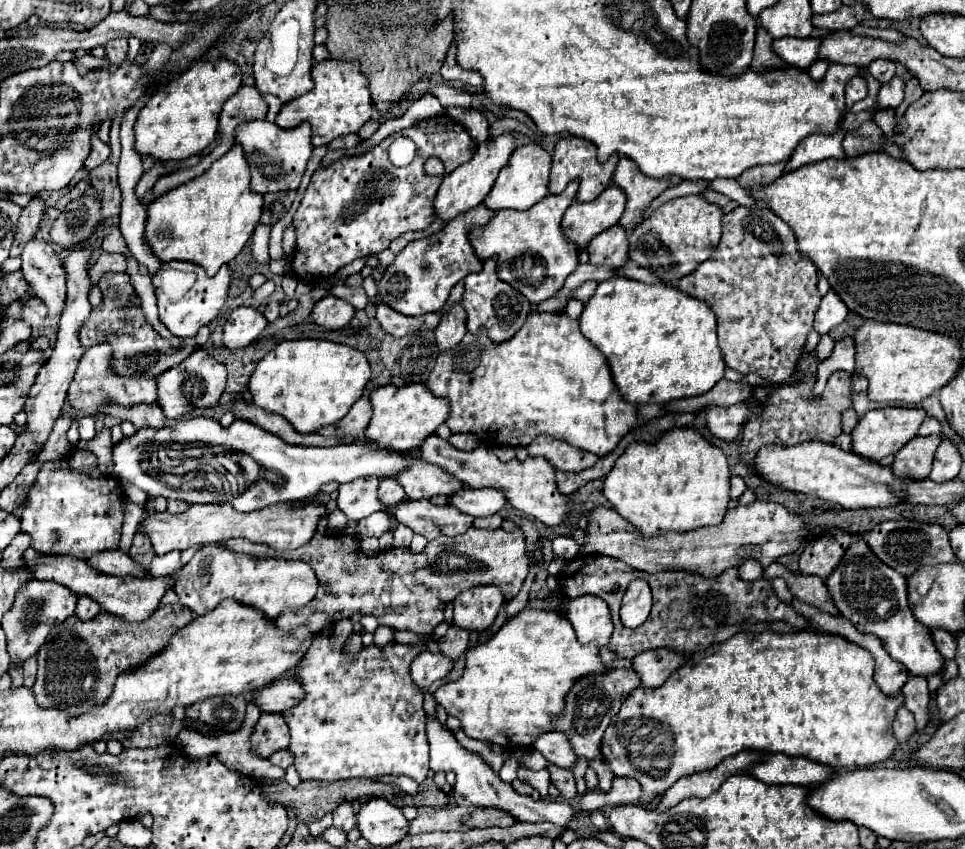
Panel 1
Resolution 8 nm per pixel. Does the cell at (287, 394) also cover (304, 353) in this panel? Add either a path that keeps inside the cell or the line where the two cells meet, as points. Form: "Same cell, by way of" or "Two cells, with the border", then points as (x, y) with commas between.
Same cell, by way of (299, 374)

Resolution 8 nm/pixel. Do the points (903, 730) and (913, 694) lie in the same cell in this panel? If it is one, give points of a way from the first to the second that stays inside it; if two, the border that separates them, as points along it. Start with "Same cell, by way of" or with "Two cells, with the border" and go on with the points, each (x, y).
Two cells, with the border (904, 705), (908, 710), (910, 710), (910, 712), (912, 712), (913, 717), (915, 718), (915, 725), (918, 732)

